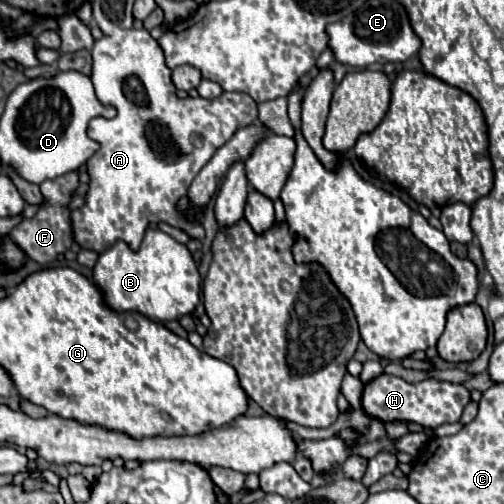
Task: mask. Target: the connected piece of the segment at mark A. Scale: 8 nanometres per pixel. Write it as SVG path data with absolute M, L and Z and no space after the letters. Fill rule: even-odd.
M118 30L118 34L112 36L102 36L100 40L94 42L92 48L94 56L94 68L92 68L92 82L96 96L102 104L114 106L118 110L114 120L92 120L88 128L88 136L96 142L100 142L100 150L88 160L88 174L90 174L90 190L86 192L86 206L80 210L72 210L72 220L74 220L74 240L94 252L104 252L114 244L114 240L124 240L130 248L138 250L138 244L142 242L142 234L148 228L148 224L156 222L168 222L170 226L180 228L188 232L190 238L202 240L205 236L204 228L196 221L186 223L178 218L178 212L174 204L178 202L180 196L184 196L194 180L194 176L200 172L200 168L210 160L210 156L230 140L230 136L236 132L236 128L254 124L258 120L258 104L254 102L252 96L244 92L222 92L222 96L214 100L206 98L184 98L180 100L176 96L176 88L170 82L170 70L164 64L162 48L158 42L146 32L146 30ZM126 76L138 76L142 80L142 88L146 88L146 104L134 104L126 92L122 92L122 84L126 84ZM152 124L162 124L170 136L170 142L176 148L176 154L170 156L160 156L152 140L148 138L148 128Z

